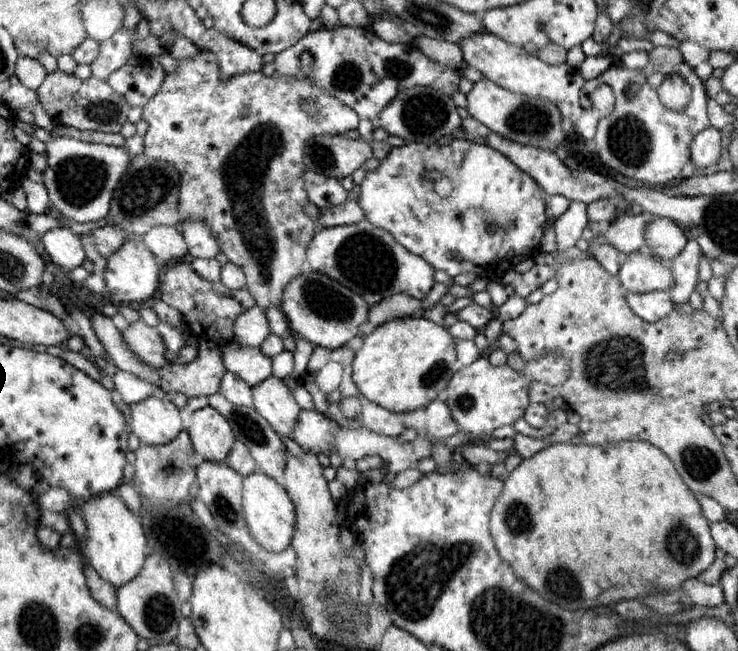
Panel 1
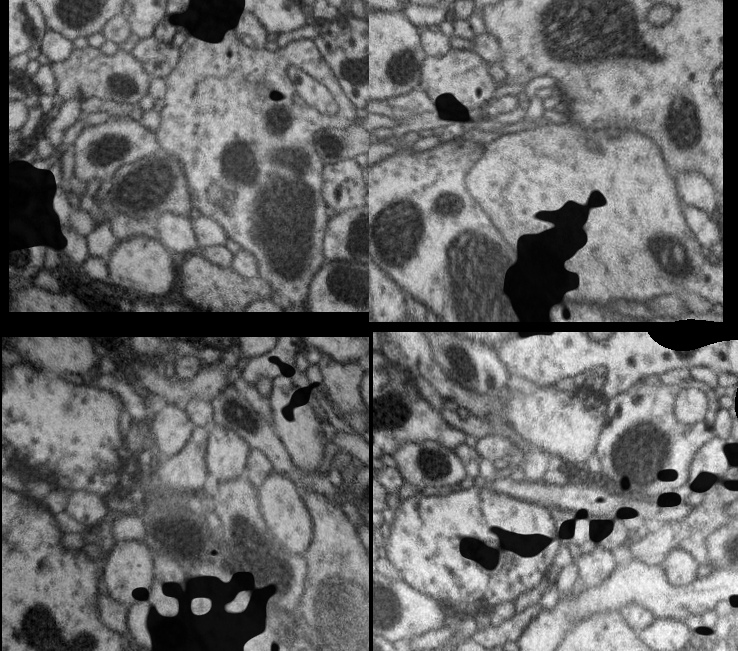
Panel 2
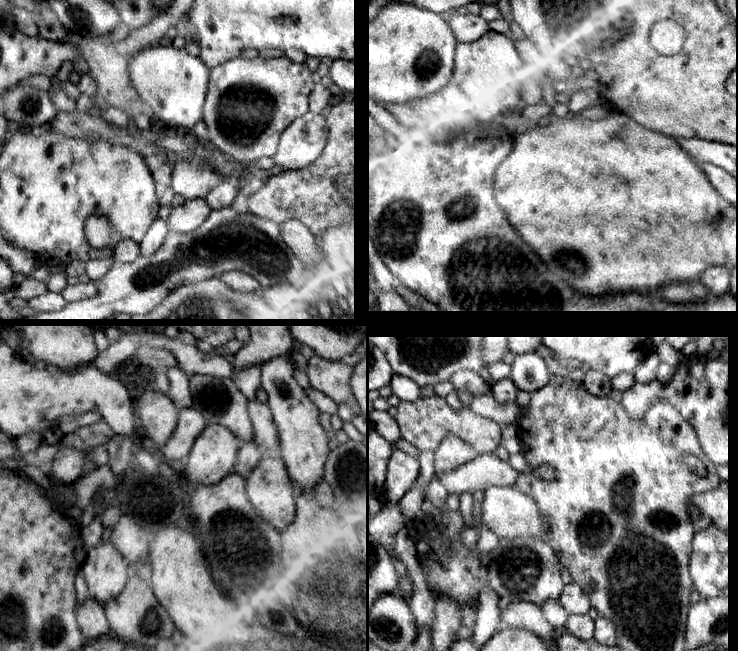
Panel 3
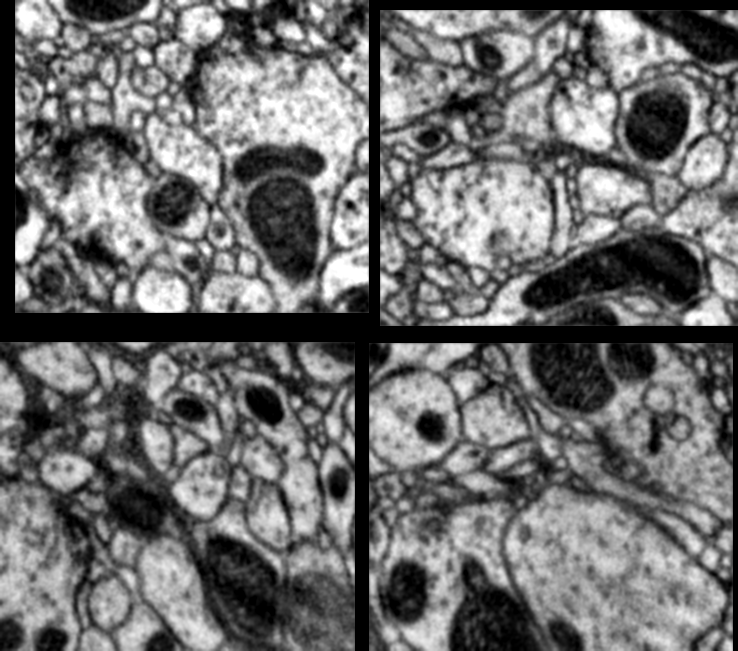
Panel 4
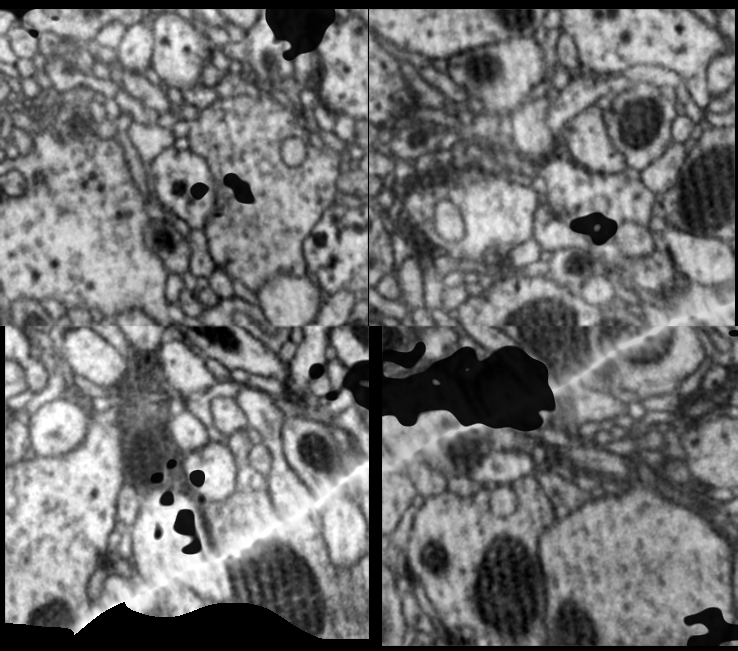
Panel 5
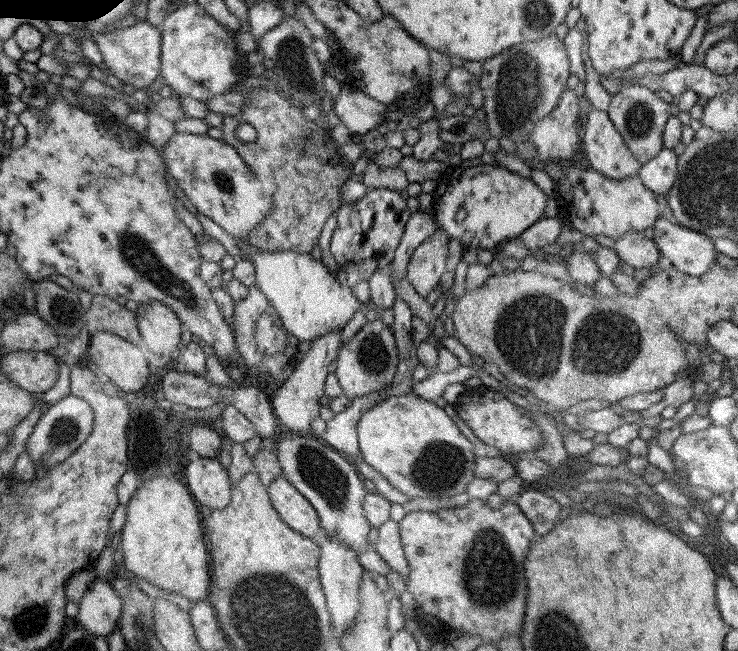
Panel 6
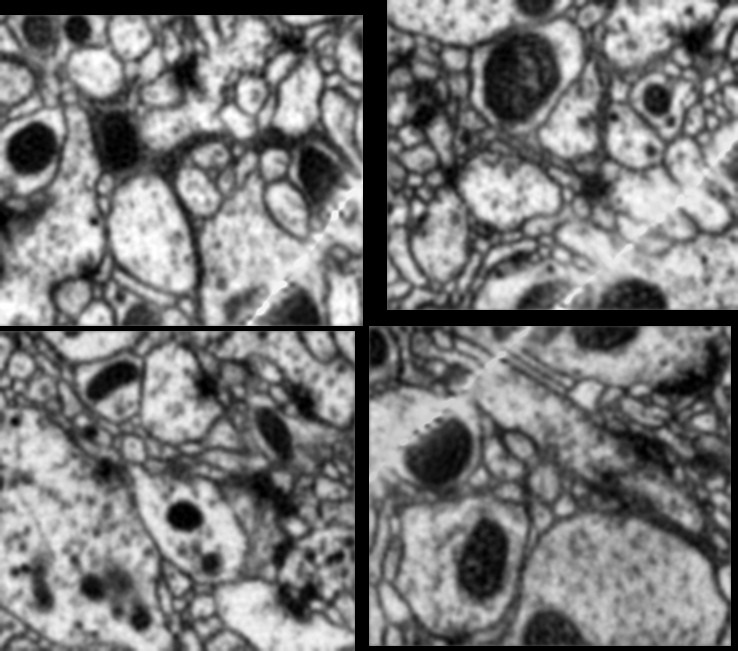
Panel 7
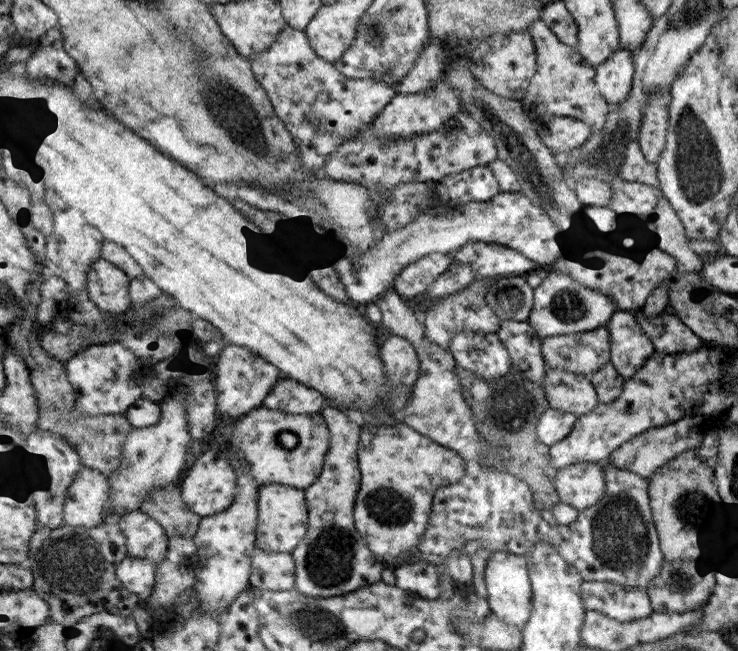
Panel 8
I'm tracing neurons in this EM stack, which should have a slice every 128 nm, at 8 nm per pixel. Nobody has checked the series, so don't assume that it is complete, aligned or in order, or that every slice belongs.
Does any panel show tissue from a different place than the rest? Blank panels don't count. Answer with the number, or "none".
8

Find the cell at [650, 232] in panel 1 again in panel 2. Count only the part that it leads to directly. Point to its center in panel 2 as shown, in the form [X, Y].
[680, 569]

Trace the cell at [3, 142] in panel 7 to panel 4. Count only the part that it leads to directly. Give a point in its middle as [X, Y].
[64, 471]

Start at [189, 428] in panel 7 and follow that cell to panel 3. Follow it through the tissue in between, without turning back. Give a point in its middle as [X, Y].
[529, 373]

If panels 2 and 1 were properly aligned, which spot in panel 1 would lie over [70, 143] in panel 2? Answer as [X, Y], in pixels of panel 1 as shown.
[56, 172]

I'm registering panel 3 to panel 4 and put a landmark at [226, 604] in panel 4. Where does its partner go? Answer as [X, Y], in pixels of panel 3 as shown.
[222, 580]

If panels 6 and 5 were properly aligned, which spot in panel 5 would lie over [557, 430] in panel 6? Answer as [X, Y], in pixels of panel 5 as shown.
[582, 412]

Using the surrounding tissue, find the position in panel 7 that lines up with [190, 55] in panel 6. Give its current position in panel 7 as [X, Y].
[166, 389]

